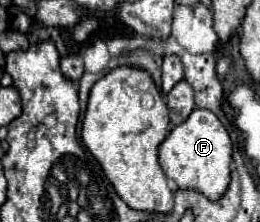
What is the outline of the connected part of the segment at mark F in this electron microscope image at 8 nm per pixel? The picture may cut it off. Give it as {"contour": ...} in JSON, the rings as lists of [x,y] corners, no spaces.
{"contour":[[[194,108],[188,120],[174,126],[172,132],[158,148],[158,162],[168,178],[172,178],[178,188],[198,190],[210,200],[218,200],[230,182],[230,160],[232,160],[232,142],[222,126],[222,122],[204,108]]]}

